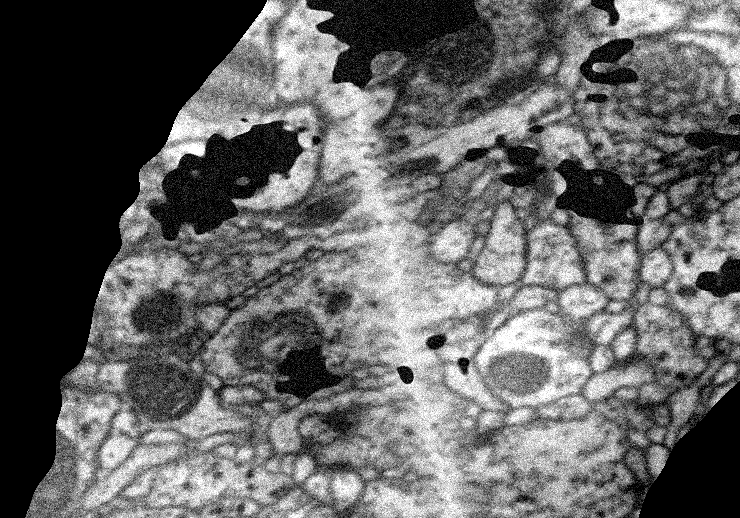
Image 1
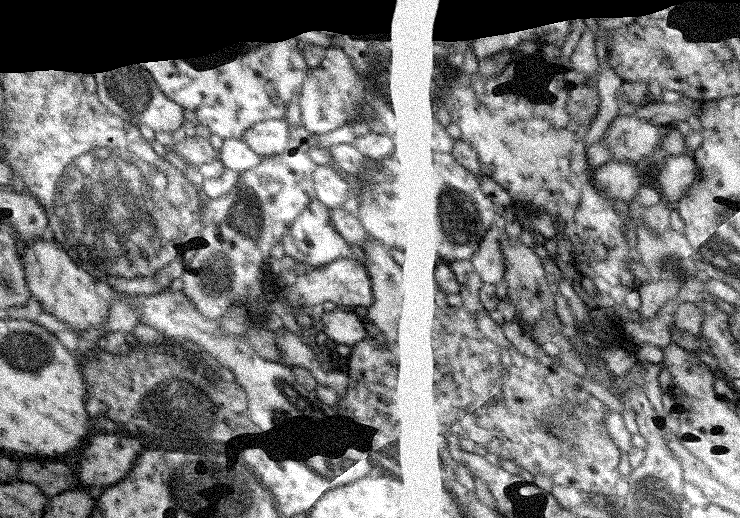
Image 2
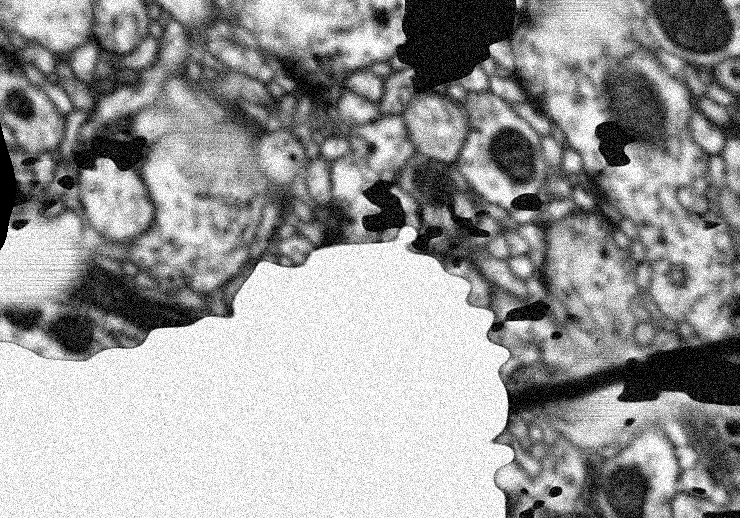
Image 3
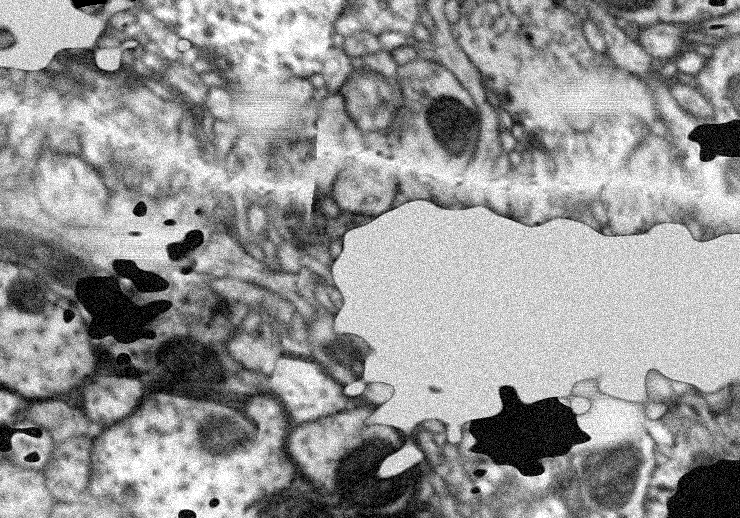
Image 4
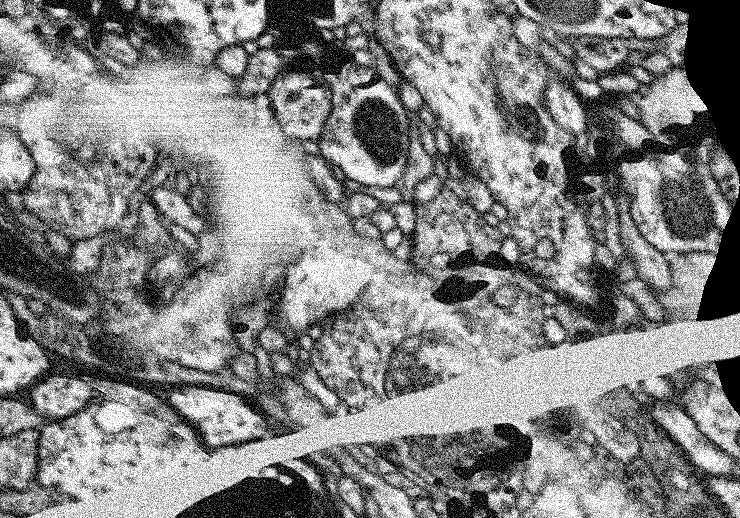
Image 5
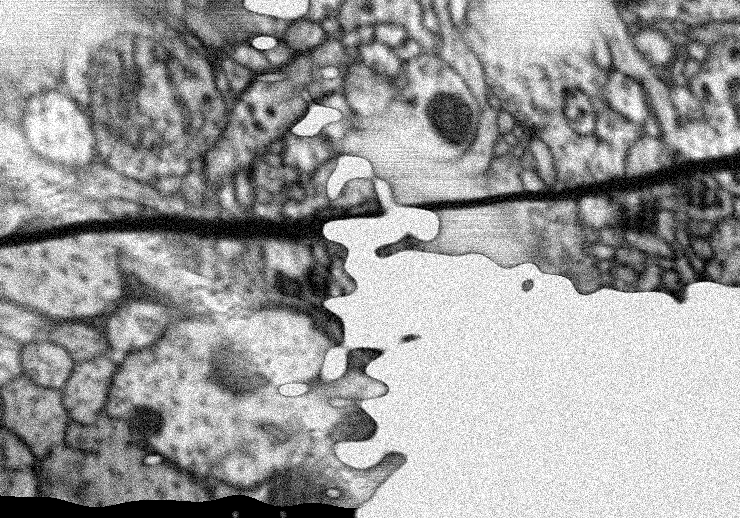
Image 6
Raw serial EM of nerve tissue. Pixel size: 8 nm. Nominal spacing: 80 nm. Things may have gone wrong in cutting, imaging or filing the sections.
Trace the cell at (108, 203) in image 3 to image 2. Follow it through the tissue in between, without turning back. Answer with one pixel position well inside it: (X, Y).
(67, 292)

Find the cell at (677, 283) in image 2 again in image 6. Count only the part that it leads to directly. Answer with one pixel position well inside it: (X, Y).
(599, 213)

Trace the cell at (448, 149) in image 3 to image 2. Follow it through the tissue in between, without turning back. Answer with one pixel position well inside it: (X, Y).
(331, 190)

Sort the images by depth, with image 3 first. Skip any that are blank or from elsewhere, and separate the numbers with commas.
3, 5, 4, 6, 1, 2

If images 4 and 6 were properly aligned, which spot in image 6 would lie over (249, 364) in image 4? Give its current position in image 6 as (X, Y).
(219, 260)

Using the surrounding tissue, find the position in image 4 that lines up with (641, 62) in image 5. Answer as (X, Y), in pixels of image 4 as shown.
(711, 40)

